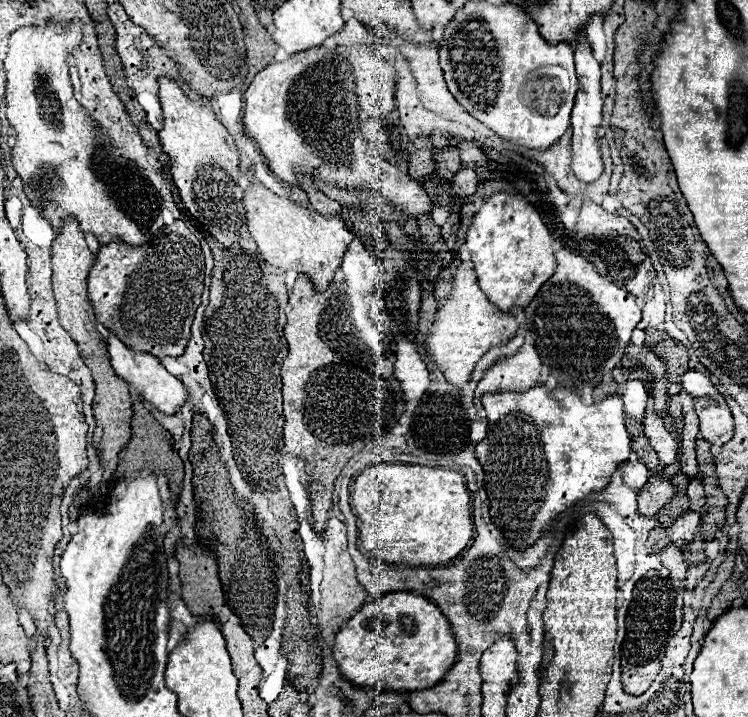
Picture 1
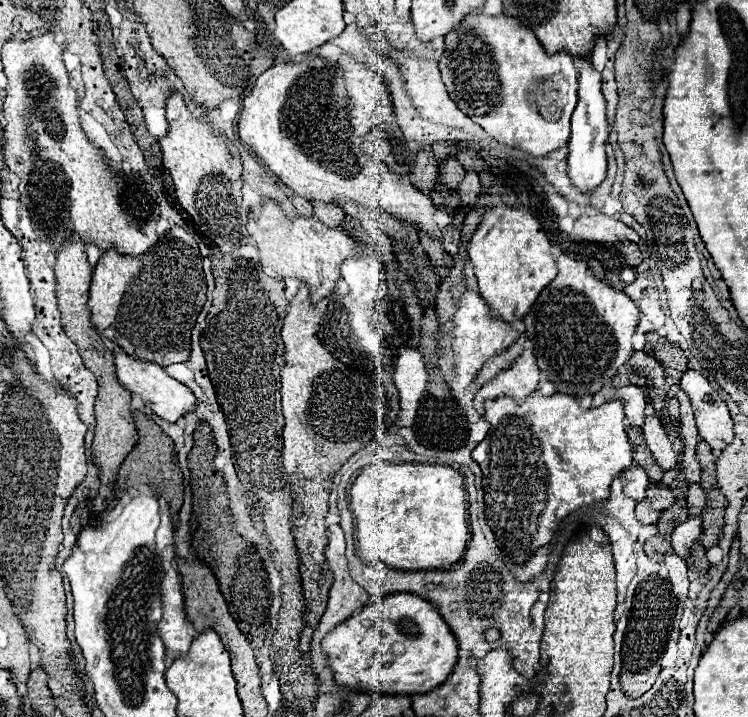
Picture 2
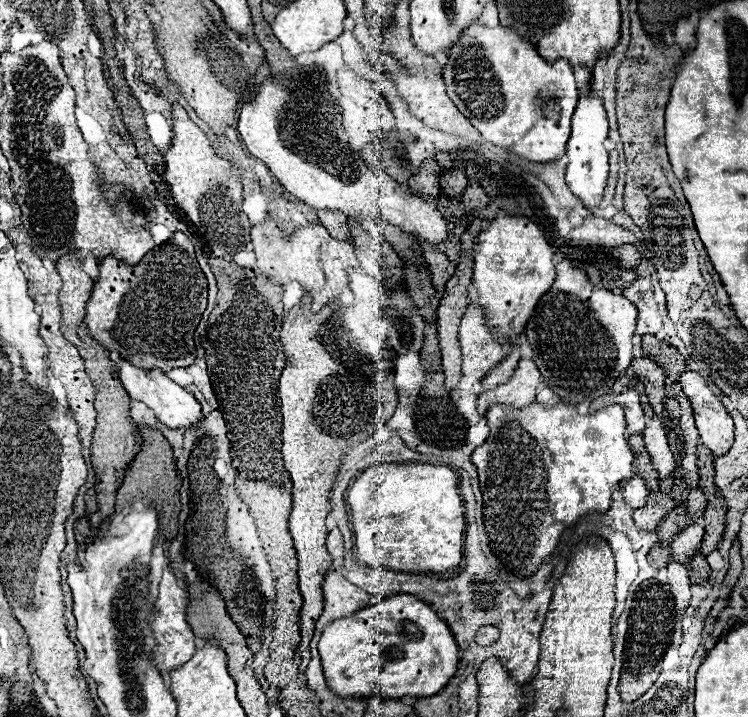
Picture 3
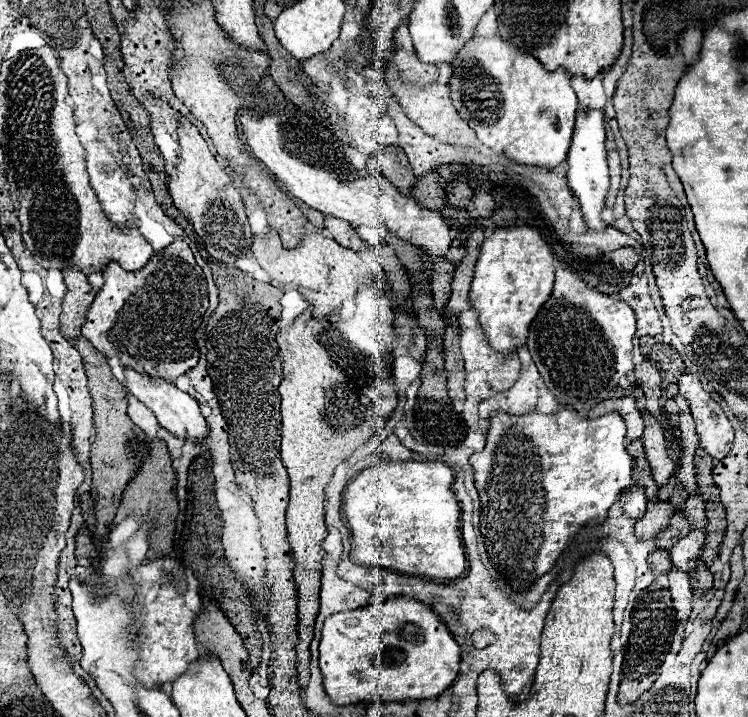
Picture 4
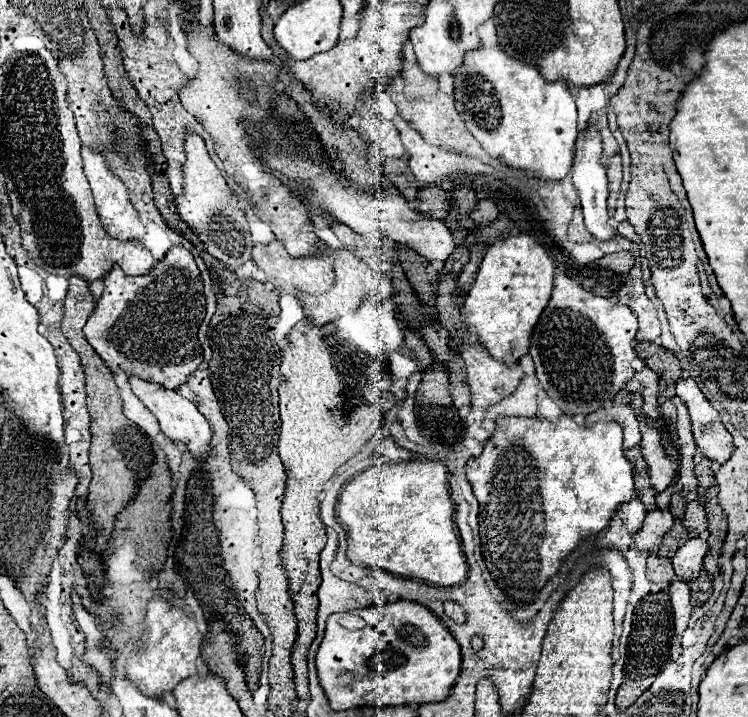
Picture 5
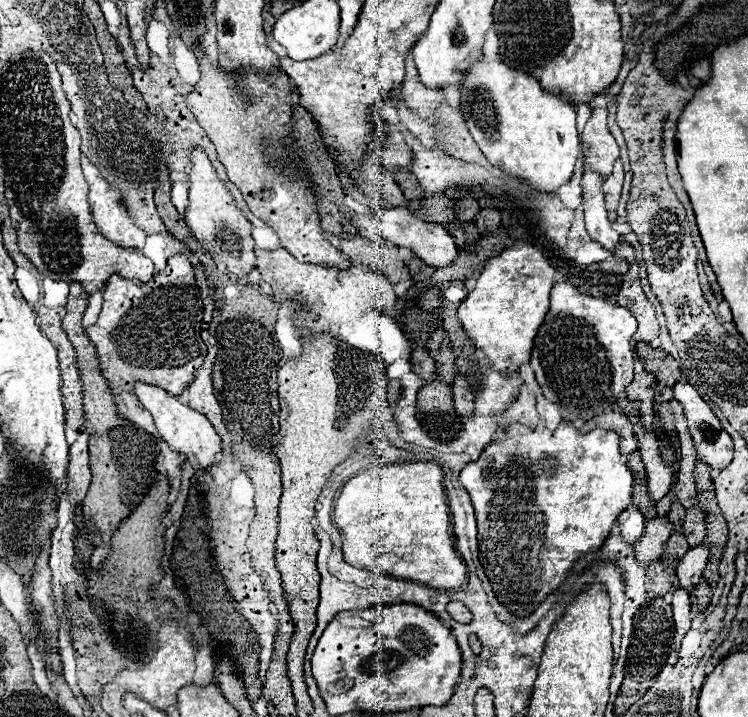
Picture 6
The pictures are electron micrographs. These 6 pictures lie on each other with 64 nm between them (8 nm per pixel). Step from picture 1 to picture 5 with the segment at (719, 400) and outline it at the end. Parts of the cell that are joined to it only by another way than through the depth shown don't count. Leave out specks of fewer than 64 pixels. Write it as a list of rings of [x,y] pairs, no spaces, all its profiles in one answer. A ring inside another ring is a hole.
[[[680,378],[676,382],[676,396],[680,396],[688,406],[698,450],[708,456],[708,460],[724,464],[732,454],[732,436],[726,430],[720,412],[706,400],[692,378]]]

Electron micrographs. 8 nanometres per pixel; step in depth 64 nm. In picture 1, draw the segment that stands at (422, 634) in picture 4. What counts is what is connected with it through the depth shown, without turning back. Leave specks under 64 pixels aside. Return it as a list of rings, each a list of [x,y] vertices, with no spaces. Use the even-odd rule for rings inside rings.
[[[388,592],[376,602],[364,604],[348,622],[348,628],[336,634],[332,646],[334,660],[338,662],[340,674],[348,676],[358,686],[370,686],[380,690],[426,690],[438,684],[456,662],[458,644],[454,640],[448,618],[428,598],[412,592]]]

